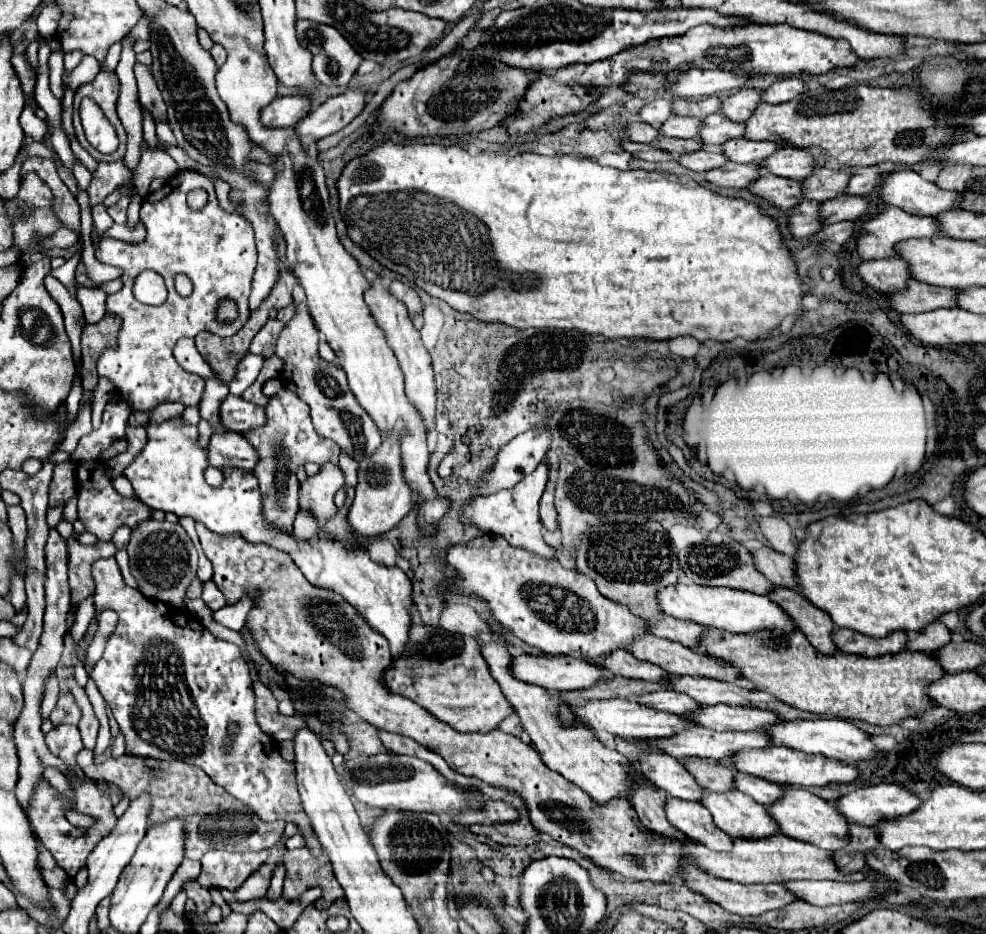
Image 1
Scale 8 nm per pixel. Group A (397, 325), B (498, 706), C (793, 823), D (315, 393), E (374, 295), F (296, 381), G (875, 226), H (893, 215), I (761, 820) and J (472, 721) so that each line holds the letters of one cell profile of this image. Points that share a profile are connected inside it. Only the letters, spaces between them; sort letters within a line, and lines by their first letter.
A E
B J
C
D F
G H
I

